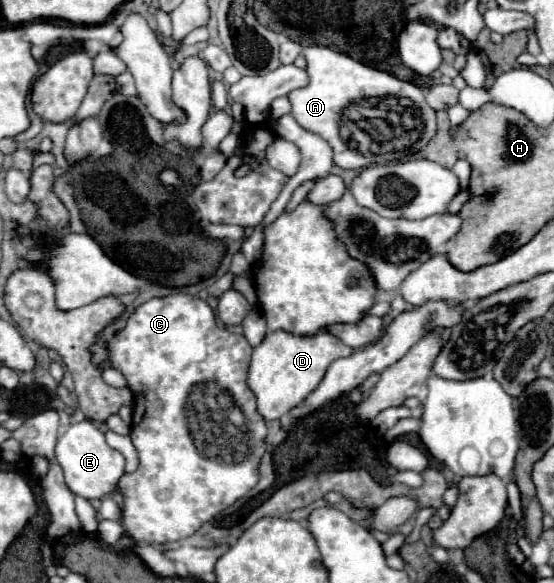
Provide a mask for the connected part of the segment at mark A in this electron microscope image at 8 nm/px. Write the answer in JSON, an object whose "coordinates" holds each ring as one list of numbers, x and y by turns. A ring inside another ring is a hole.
{"coordinates":[[307,46,303,50,303,56,307,60,307,72,309,72,309,86,305,88,299,88,299,90,293,90,289,94,289,100,291,100,291,116,309,132,315,132,319,134,321,138,325,138,329,142,329,146,333,148,333,162,345,170,355,170,355,168,365,168,369,164,375,164,375,162,383,162,383,160,395,160,395,156,363,156,359,154,357,150,351,150,347,146,347,142,343,142,343,138,339,138,339,122,341,122,341,116,343,116,343,108,347,108,351,102,357,102,364,98,371,97,407,97,413,102,419,102,419,106,423,106,423,112,425,112,425,118,427,118,427,126,423,128,423,142,417,142,411,150,407,152,419,152,435,134,437,134,437,112,427,106,427,100,425,100,425,94,419,86,411,84,411,82,405,82,405,80,399,80,395,78,393,74,389,72,383,72,383,70,375,70,371,66,365,66,357,60,353,60,351,56,347,54,341,54,341,52,335,52,331,48,323,48,323,46]]}

